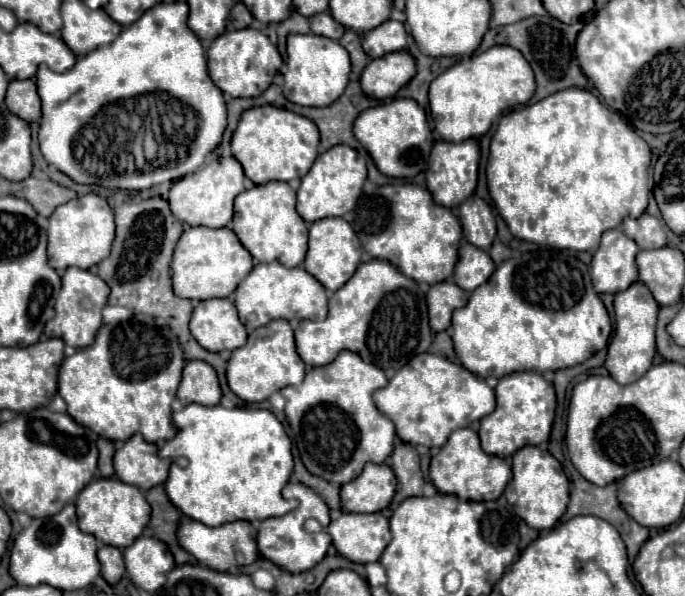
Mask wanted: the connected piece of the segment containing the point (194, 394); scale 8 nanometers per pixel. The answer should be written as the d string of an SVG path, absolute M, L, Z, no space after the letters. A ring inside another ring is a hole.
M188 361L176 397L182 405L186 403L218 405L222 391L214 367L210 367L206 361Z

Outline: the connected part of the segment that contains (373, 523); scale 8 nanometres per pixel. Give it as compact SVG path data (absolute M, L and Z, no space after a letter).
M342 513L326 531L330 533L336 551L352 563L378 561L390 543L388 519L382 513Z

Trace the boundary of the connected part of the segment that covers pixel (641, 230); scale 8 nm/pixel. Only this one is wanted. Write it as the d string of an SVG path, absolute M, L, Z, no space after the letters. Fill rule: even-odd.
M644 213L640 219L624 219L620 227L640 249L658 249L666 245L666 227L660 219Z

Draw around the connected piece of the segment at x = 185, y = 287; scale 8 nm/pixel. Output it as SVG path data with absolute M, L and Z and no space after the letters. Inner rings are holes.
M188 227L174 249L172 259L172 285L174 293L184 299L212 299L228 297L236 285L254 267L252 255L242 247L232 229L210 229L210 227Z

